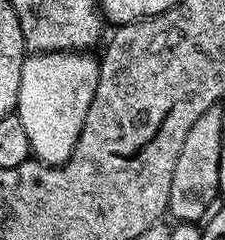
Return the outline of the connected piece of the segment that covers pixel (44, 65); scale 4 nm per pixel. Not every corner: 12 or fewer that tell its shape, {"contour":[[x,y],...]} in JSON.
{"contour":[[25,55],[16,115],[32,156],[65,164],[82,134],[99,59]]}

